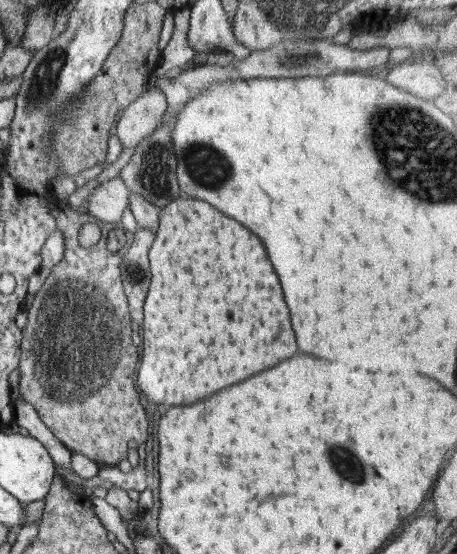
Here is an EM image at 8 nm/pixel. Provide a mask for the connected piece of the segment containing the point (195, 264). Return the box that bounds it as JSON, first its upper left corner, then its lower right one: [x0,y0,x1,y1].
[136,195,296,404]

